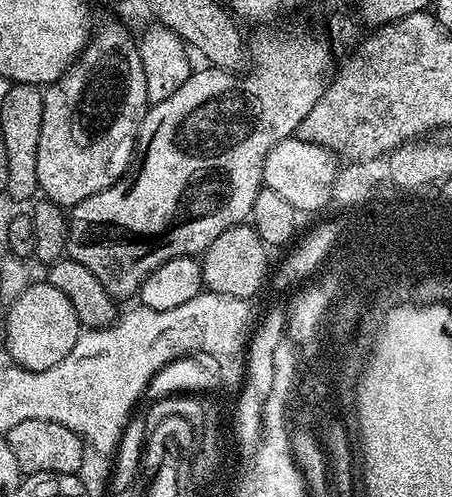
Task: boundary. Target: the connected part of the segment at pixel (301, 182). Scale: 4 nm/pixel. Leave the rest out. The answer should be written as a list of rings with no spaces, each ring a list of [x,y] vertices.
[[[297,136],[281,141],[270,150],[262,169],[263,185],[284,198],[293,208],[304,212],[316,212],[330,200],[330,188],[336,178],[340,165],[337,155],[320,145],[305,142]]]

